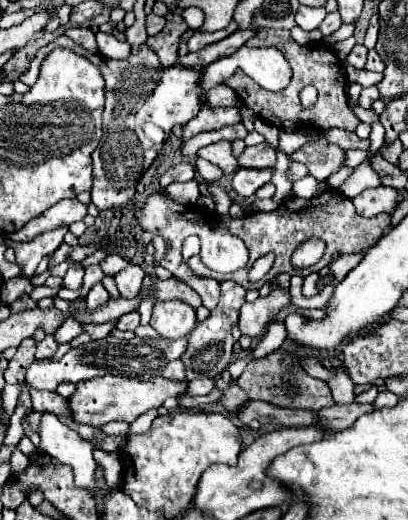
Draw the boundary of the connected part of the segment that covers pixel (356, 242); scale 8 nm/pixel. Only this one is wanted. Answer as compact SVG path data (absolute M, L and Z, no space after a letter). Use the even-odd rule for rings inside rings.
M327 189L319 197L313 197L311 201L303 201L303 203L305 203L305 207L297 209L295 207L295 197L291 197L289 201L281 203L281 207L277 207L275 211L269 211L269 213L265 213L265 211L251 211L245 217L221 215L221 223L229 229L229 233L237 235L239 239L243 239L243 243L249 249L249 263L247 263L247 267L231 274L230 279L234 280L237 285L243 285L249 291L249 289L261 289L265 283L275 279L279 273L301 275L301 277L305 277L309 273L317 273L319 269L329 265L333 253L361 253L367 247L371 247L373 243L377 243L389 231L389 225L391 225L391 217L387 217L387 215L379 215L379 217L371 217L371 219L359 217L357 211L353 209L353 201L349 197L345 197L343 193L335 191L335 189ZM309 237L321 237L327 243L325 255L313 267L297 271L297 269L291 267L291 253L293 253L293 249L301 241L307 241ZM269 251L275 253L273 269L261 281L251 283L247 279L247 269L251 267L251 263L257 257L261 257L261 255L265 255Z

